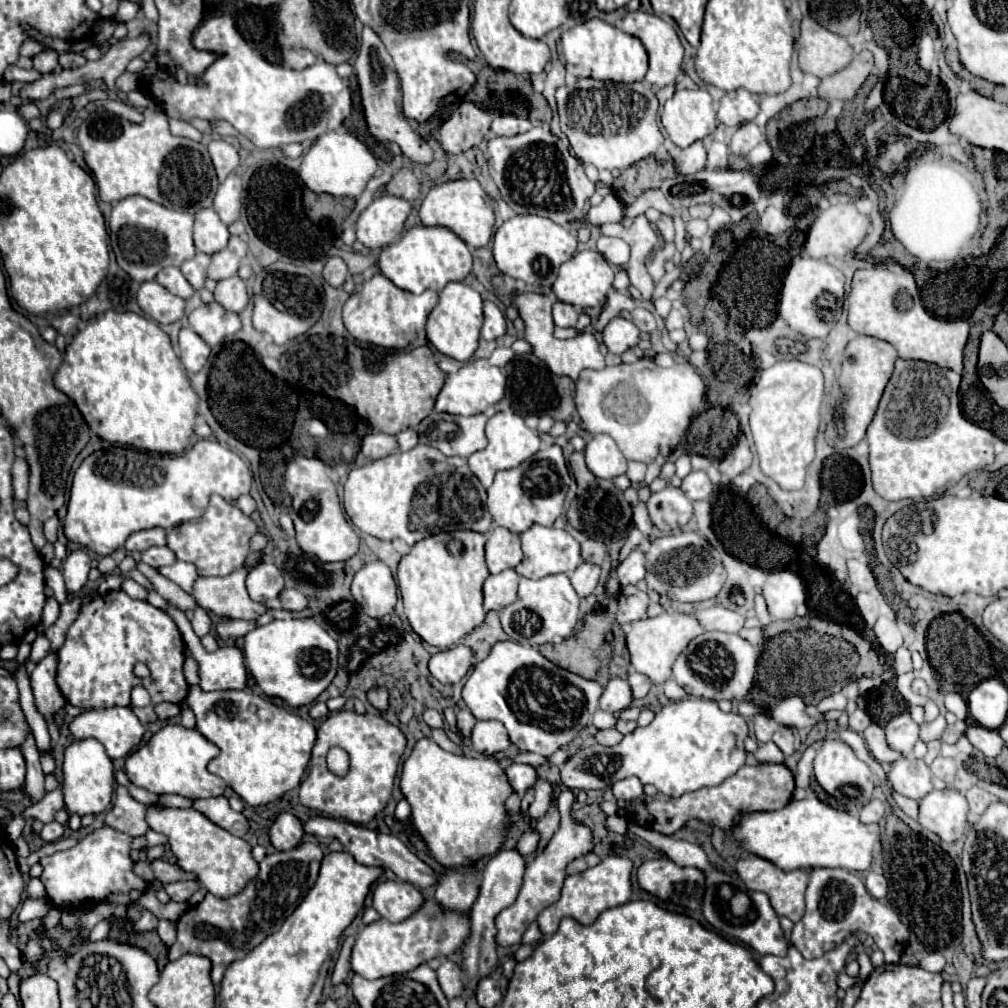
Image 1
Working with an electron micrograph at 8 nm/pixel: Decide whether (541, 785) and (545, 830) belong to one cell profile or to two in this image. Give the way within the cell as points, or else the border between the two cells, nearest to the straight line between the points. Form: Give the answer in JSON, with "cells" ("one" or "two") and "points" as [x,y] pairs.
{"cells":"two","points":[[533,822],[537,821],[539,818],[542,818],[545,815],[545,812],[549,809],[550,803],[552,802],[552,786]]}

